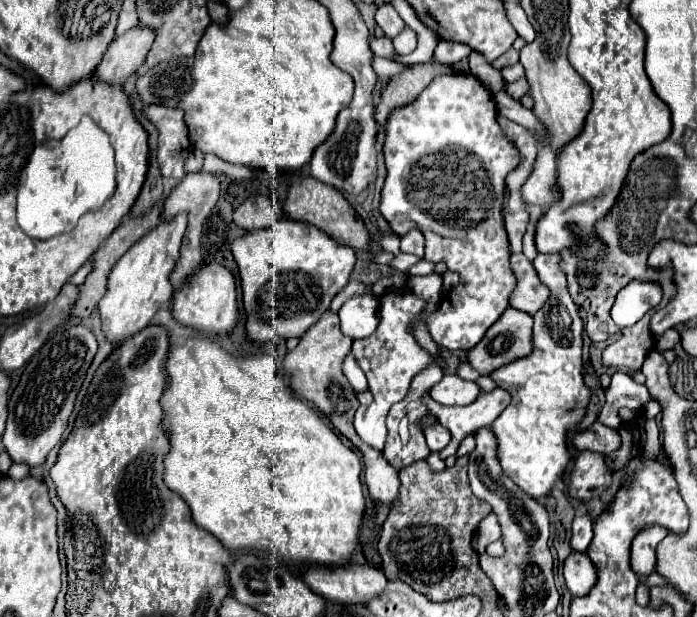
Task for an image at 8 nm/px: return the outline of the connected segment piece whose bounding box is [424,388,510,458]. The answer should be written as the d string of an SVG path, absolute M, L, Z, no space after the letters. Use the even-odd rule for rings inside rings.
M494 388L488 394L480 394L478 400L468 406L442 406L434 402L428 394L424 394L424 402L428 410L432 410L432 416L436 416L438 422L446 426L452 434L448 448L440 452L440 456L446 458L450 454L456 454L460 442L466 436L476 434L476 430L480 428L488 428L510 404L510 394L502 388Z

